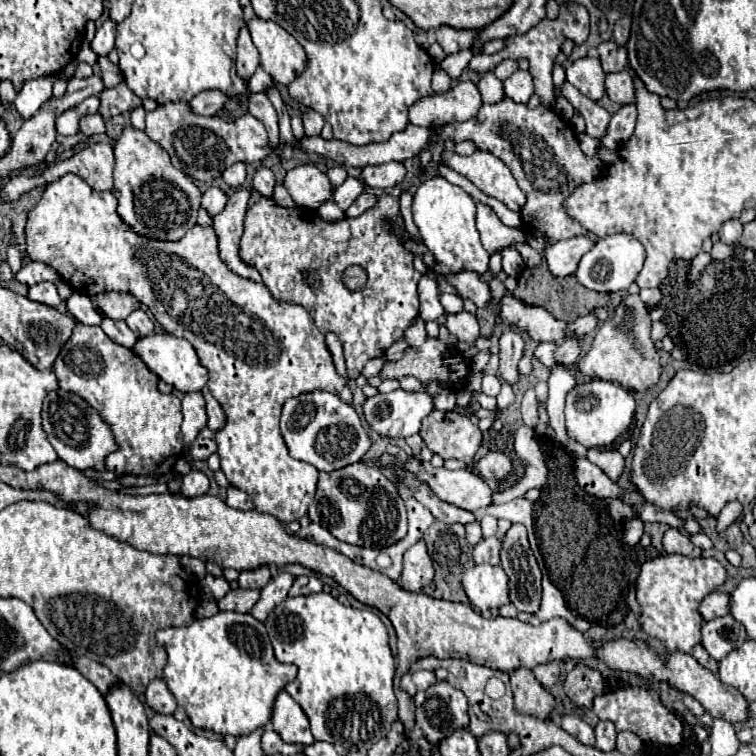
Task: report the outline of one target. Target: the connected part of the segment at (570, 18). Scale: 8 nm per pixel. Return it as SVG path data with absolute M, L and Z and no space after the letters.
M567 3L567 5L561 5L559 17L555 21L543 19L539 25L529 29L525 35L515 35L515 37L505 39L507 41L505 51L499 51L495 55L477 55L471 59L469 69L483 75L487 71L493 71L497 67L497 63L501 63L503 59L525 57L525 59L529 59L529 69L531 69L531 75L535 81L535 93L541 97L541 105L545 105L547 109L553 109L555 107L555 91L547 91L547 83L551 83L551 69L553 69L553 61L555 61L557 53L561 51L561 43L565 39L573 39L575 43L583 43L587 39L587 35L589 35L587 9L583 5L577 5L577 3Z

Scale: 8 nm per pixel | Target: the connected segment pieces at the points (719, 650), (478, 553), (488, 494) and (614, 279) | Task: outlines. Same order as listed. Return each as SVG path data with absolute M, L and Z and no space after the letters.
M725 615L725 617L717 617L717 619L711 619L711 621L705 621L703 623L703 639L701 639L701 645L707 649L707 653L721 661L723 657L727 657L733 649L741 647L743 641L747 641L747 633L745 633L745 627L735 621L731 615Z
M497 537L481 539L473 547L473 559L475 563L489 563L489 565L499 565L499 551L501 551L501 541Z
M409 459L403 463L405 469L415 473L421 481L425 481L439 499L453 503L465 511L479 511L491 505L493 489L475 473L467 469L447 471L445 467L435 469L431 463L421 459Z
M625 233L609 235L609 237L597 239L593 249L589 249L581 257L579 267L575 271L575 277L587 289L593 289L593 291L599 291L599 293L625 291L635 281L635 277L639 275L639 271L643 267L643 261L645 261L645 249L643 249L643 245L635 237L629 237Z

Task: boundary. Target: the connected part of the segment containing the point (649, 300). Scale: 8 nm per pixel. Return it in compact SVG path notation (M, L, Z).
M641 289L641 299L643 299L645 305L655 307L655 305L661 303L663 293L661 293L661 289Z

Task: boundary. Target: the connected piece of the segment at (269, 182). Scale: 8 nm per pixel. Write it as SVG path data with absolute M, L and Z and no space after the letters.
M269 167L255 169L255 173L253 173L255 191L259 191L263 197L271 197L273 195L273 185L275 185L275 177L273 177L273 171Z

